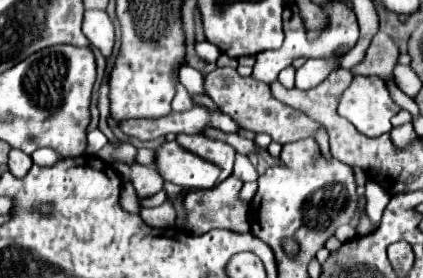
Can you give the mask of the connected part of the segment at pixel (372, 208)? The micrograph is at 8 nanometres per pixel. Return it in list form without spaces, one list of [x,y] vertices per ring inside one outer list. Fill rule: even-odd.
[[[368,179],[368,183],[366,183],[366,213],[368,213],[368,217],[370,217],[370,221],[374,223],[380,223],[380,217],[382,217],[382,211],[384,211],[384,207],[388,205],[388,201],[390,201],[390,195],[384,191],[384,189],[380,189],[380,187],[376,187],[376,183],[372,181],[372,179]]]

